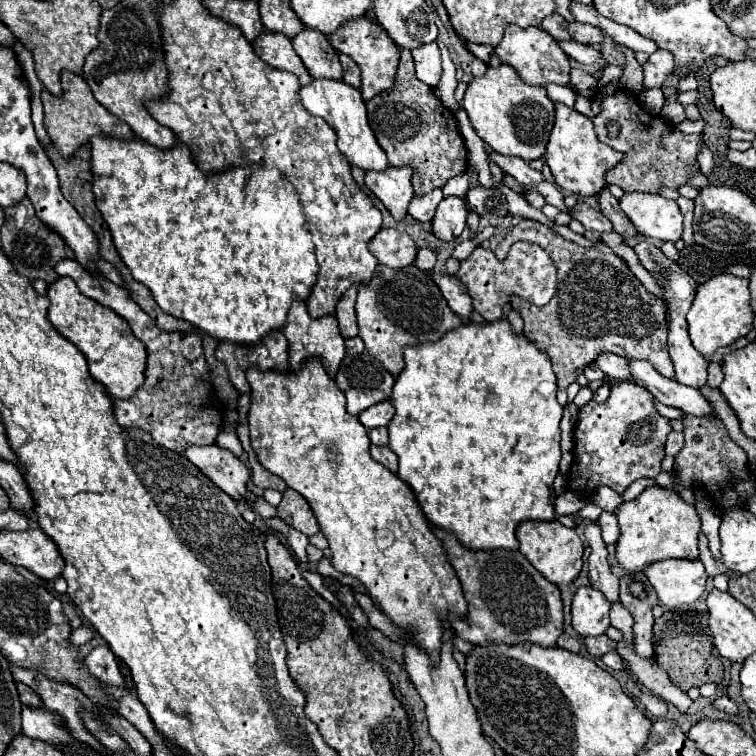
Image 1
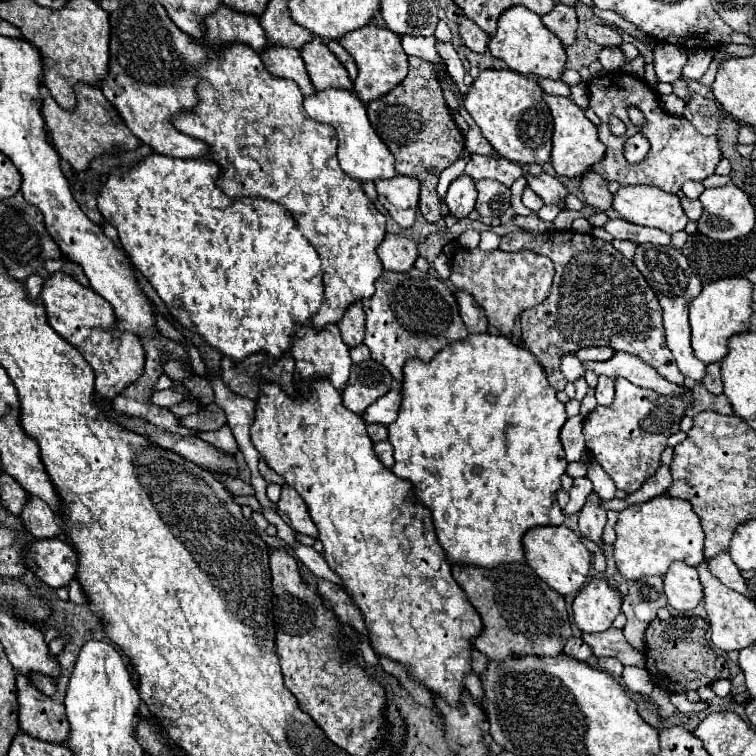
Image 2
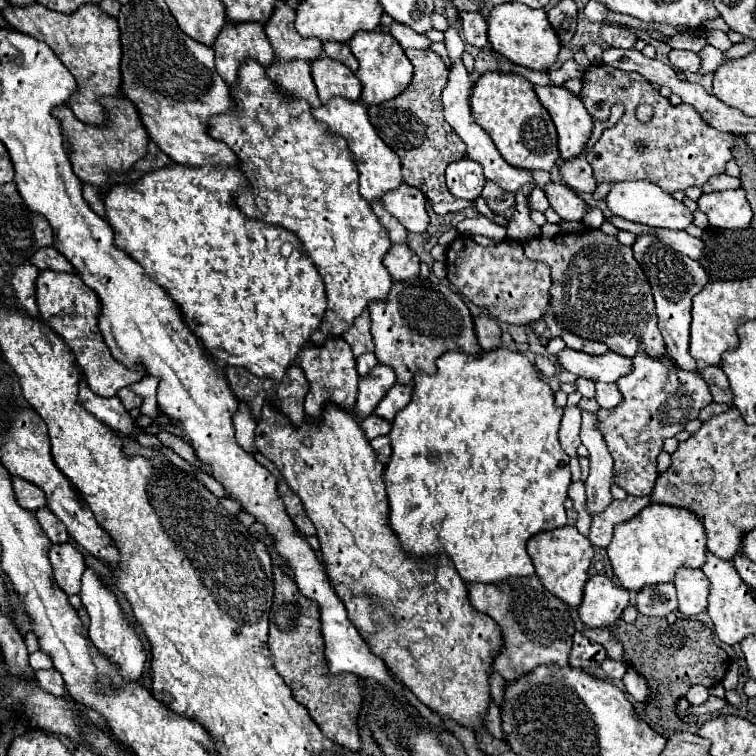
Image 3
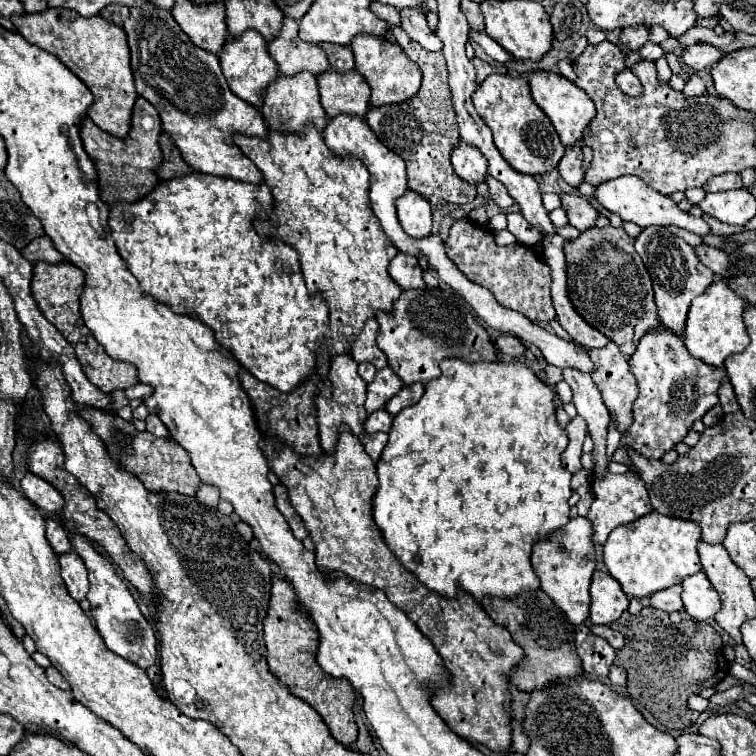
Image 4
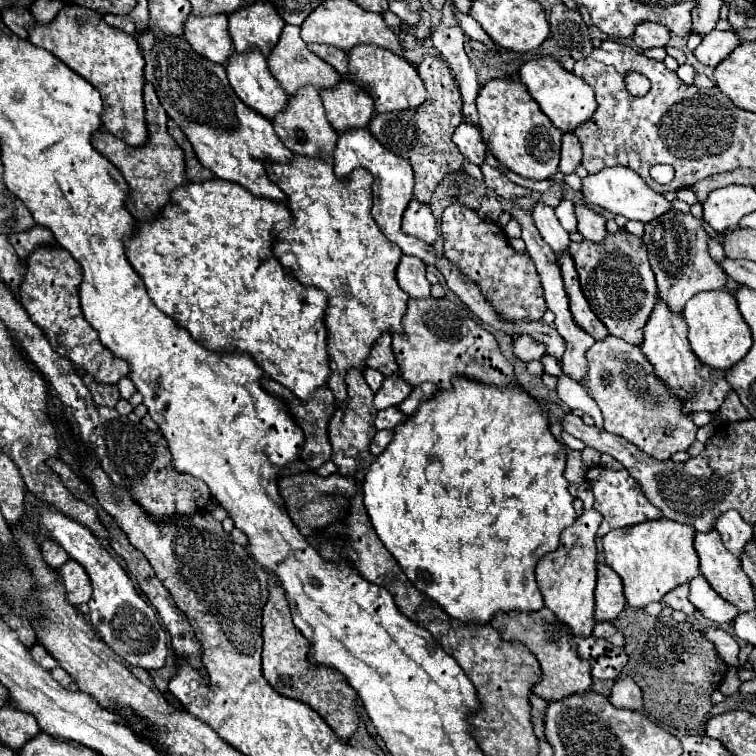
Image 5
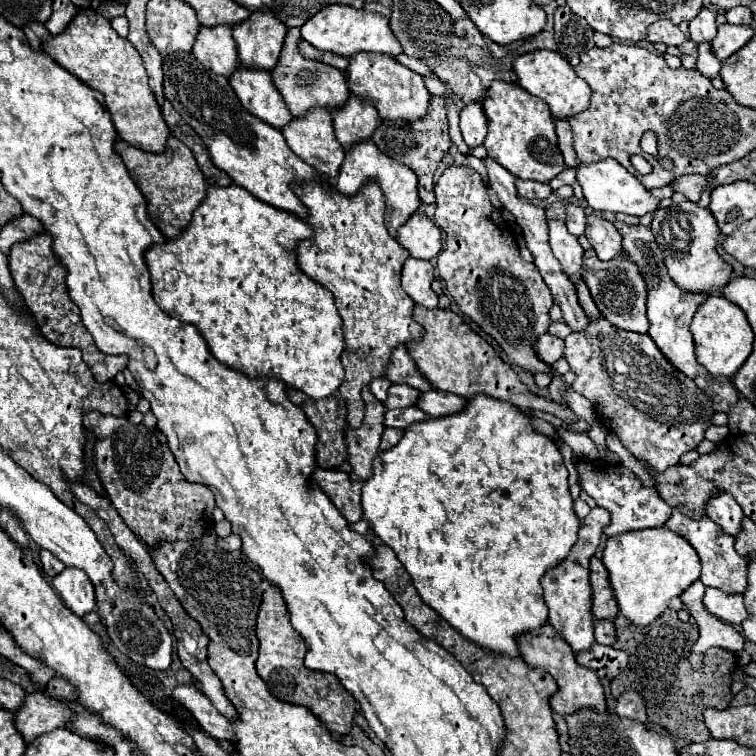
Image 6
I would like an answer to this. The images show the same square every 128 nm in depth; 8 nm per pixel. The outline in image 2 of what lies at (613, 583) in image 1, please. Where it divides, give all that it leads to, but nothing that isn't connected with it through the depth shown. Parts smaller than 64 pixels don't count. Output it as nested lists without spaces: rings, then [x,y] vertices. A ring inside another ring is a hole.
[[[590,492],[586,504],[578,512],[580,516],[580,532],[586,534],[590,540],[594,540],[598,546],[602,546],[600,536],[606,524],[606,510],[602,508],[602,498],[596,492]]]

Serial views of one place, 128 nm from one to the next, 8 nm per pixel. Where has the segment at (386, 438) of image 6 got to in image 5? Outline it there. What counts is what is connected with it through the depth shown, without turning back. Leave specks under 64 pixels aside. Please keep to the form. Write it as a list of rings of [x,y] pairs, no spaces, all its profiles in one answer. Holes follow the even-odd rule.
[[[380,430],[380,432],[374,436],[372,444],[370,444],[370,452],[372,452],[372,456],[382,454],[382,450],[386,450],[386,446],[390,444],[392,436],[394,436],[394,432],[392,432],[392,430]]]

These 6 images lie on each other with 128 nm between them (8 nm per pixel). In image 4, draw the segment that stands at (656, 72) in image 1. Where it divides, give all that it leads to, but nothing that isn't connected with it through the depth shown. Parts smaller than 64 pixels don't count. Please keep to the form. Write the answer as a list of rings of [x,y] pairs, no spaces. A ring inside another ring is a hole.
[[[700,42],[700,44],[694,44],[694,46],[688,46],[684,50],[684,64],[694,68],[694,70],[702,70],[702,68],[708,68],[712,64],[716,64],[720,58],[724,56],[724,52],[712,44],[706,44],[706,42]]]

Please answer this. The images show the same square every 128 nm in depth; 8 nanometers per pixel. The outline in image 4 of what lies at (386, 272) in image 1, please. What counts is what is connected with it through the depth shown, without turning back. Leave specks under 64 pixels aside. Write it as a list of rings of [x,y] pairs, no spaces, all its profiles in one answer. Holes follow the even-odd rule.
[[[444,282],[438,288],[404,290],[394,302],[394,312],[376,312],[380,324],[378,346],[388,356],[390,368],[410,386],[414,382],[430,382],[440,376],[440,364],[446,358],[462,358],[466,362],[498,362],[496,348],[478,322],[476,314],[464,300]]]

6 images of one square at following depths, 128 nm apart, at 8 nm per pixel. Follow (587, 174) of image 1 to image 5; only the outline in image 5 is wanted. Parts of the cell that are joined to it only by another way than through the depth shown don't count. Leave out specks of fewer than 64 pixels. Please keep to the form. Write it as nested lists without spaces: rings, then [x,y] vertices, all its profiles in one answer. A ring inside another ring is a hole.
[[[552,56],[524,62],[518,74],[520,74],[520,82],[528,88],[530,96],[540,104],[542,112],[562,132],[572,132],[578,124],[588,120],[588,116],[592,116],[596,110],[594,90],[584,80],[580,80],[574,72],[568,72],[566,68],[562,68],[562,64]]]

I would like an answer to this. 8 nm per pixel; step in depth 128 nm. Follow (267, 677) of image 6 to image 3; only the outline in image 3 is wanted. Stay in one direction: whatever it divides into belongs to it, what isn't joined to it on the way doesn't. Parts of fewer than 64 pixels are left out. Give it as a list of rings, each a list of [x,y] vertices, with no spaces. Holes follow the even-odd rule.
[[[274,568],[274,604],[270,608],[268,646],[276,672],[292,688],[292,696],[312,712],[312,718],[324,736],[348,750],[358,750],[360,736],[356,716],[362,704],[362,686],[354,674],[328,676],[318,604],[302,596],[294,578],[280,568]]]

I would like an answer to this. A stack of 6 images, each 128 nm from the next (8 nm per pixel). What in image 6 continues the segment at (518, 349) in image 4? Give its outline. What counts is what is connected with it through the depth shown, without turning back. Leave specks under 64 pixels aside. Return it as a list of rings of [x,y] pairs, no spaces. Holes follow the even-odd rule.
[[[544,334],[538,338],[536,352],[544,362],[554,364],[564,356],[564,340],[560,340],[558,336],[552,336],[552,334]]]

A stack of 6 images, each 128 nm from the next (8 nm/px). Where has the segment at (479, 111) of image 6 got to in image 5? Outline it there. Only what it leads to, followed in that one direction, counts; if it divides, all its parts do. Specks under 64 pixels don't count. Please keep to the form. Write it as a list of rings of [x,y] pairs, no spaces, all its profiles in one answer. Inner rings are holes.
[[[466,120],[456,128],[454,136],[452,136],[454,144],[460,148],[460,152],[474,164],[482,164],[484,162],[484,152],[486,152],[486,146],[482,142],[482,136],[480,136],[480,130],[478,126],[472,126],[468,124]]]

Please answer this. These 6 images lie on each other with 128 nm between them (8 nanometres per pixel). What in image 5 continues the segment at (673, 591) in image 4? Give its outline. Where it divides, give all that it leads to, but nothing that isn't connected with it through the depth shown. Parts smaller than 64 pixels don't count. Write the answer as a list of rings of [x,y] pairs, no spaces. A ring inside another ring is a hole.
[[[688,584],[676,588],[676,592],[668,592],[664,596],[664,602],[674,610],[682,610],[684,614],[696,614],[696,608],[692,608],[692,602],[688,600]]]

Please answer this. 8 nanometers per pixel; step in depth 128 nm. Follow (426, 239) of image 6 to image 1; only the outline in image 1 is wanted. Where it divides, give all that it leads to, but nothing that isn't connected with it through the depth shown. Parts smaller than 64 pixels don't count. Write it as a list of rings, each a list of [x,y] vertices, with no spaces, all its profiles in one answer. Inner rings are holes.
[[[388,166],[384,172],[366,172],[366,186],[374,192],[374,196],[388,208],[388,212],[396,220],[404,220],[408,216],[408,204],[414,198],[412,188],[412,168]]]

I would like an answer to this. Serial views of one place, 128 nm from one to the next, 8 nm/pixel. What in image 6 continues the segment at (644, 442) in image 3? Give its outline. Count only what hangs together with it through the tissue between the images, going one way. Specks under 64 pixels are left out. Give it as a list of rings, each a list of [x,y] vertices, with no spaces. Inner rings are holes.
[[[614,222],[618,232],[622,234],[622,246],[628,254],[628,258],[638,266],[646,288],[648,288],[648,320],[650,320],[650,330],[648,334],[656,342],[656,346],[662,350],[662,354],[686,376],[690,376],[700,390],[704,390],[708,396],[714,400],[716,412],[728,412],[736,402],[738,402],[738,392],[732,386],[730,380],[714,380],[704,366],[698,364],[696,360],[696,346],[690,334],[690,320],[698,308],[698,304],[708,298],[704,292],[684,292],[682,288],[676,288],[672,284],[672,278],[668,276],[668,270],[664,268],[664,250],[658,246],[656,236],[650,226],[628,226],[622,222]]]

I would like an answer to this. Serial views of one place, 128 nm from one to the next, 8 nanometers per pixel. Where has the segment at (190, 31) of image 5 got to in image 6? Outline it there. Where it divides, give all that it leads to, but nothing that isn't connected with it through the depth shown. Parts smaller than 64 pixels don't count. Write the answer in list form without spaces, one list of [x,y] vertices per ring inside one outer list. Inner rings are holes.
[[[220,26],[220,28],[200,28],[198,38],[194,42],[192,54],[196,60],[222,76],[230,76],[238,70],[238,50],[236,42],[232,38],[232,28],[230,26]]]

